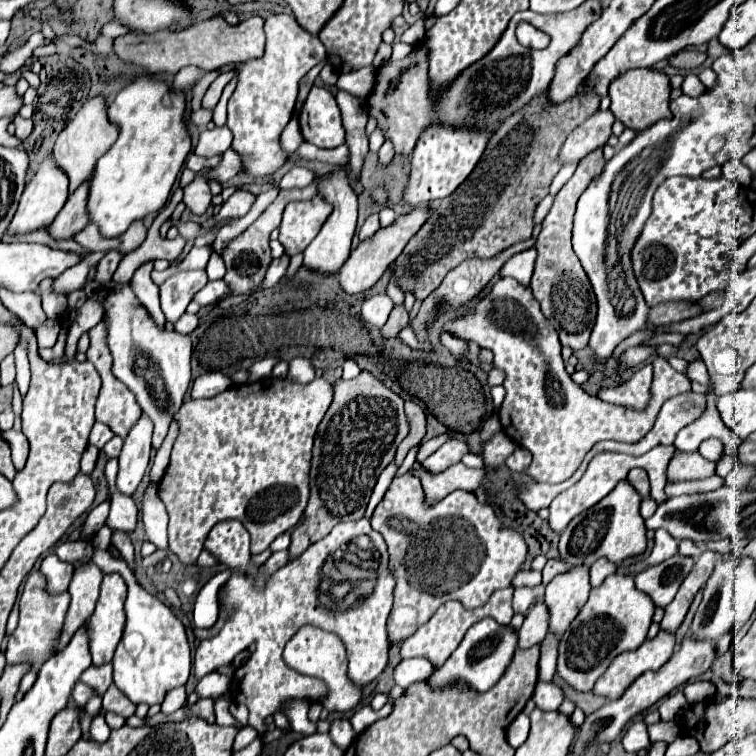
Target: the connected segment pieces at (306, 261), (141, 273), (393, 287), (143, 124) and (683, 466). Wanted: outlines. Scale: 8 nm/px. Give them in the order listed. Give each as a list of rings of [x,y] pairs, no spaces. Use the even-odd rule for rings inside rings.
[[[343,171],[323,177],[319,183],[319,189],[325,195],[325,199],[333,205],[333,213],[325,221],[319,235],[303,251],[303,267],[311,271],[319,271],[323,277],[331,277],[333,273],[341,269],[341,265],[347,261],[351,253],[351,239],[355,233],[355,225],[357,225],[357,195],[349,187],[349,179],[345,177]]]
[[[145,263],[141,265],[135,275],[133,275],[133,291],[137,293],[137,299],[149,309],[151,317],[157,321],[157,326],[160,329],[165,327],[165,316],[161,313],[161,307],[159,307],[159,297],[157,297],[157,285],[151,281],[151,269],[153,269],[153,263]]]
[[[391,271],[391,281],[389,281],[389,285],[387,285],[387,295],[393,299],[395,305],[401,305],[403,299],[405,299],[405,293],[401,291],[401,287],[399,287],[399,285],[395,283],[395,279],[393,279],[393,271]]]
[[[153,75],[131,81],[109,105],[109,119],[121,127],[119,139],[97,161],[87,211],[105,237],[119,237],[127,227],[165,207],[181,167],[191,151],[191,135],[185,121],[187,99]]]
[[[699,451],[697,453],[675,453],[667,467],[668,481],[688,481],[703,479],[715,475],[715,463],[705,461]]]

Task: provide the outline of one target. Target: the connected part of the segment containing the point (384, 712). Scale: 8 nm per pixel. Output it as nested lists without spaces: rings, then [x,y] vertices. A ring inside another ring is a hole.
[[[389,699],[389,701],[385,703],[385,707],[379,709],[379,711],[373,711],[369,705],[365,705],[365,707],[361,707],[361,709],[351,717],[351,725],[353,725],[355,733],[359,735],[359,733],[365,731],[371,723],[375,723],[377,719],[387,717],[391,711],[393,711],[393,699]]]

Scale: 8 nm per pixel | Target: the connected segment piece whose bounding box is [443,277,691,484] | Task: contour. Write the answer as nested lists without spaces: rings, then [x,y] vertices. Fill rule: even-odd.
[[[511,277],[495,281],[491,291],[473,307],[473,311],[455,321],[447,321],[443,331],[489,349],[493,352],[495,367],[507,373],[503,383],[507,395],[499,409],[499,417],[501,421],[507,421],[507,435],[533,455],[531,465],[524,473],[537,482],[558,484],[569,479],[583,457],[599,441],[613,439],[637,443],[651,431],[657,413],[667,399],[691,391],[691,381],[675,371],[663,357],[657,357],[653,361],[651,401],[643,411],[609,405],[599,397],[587,395],[565,371],[557,331],[545,321],[531,289],[519,285]],[[539,331],[549,331],[549,335]]]

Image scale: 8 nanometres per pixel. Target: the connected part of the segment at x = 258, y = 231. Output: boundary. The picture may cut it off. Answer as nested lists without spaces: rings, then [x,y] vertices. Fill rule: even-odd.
[[[311,183],[311,185],[303,187],[303,189],[283,189],[283,191],[279,191],[277,199],[261,213],[261,217],[259,217],[247,231],[243,231],[235,241],[229,243],[229,249],[225,249],[225,253],[223,253],[223,261],[225,261],[225,267],[227,267],[225,283],[229,285],[229,289],[233,291],[233,295],[237,295],[237,293],[249,293],[251,289],[259,287],[259,283],[263,281],[265,269],[267,269],[269,263],[271,263],[269,235],[271,235],[273,229],[279,227],[285,205],[287,205],[289,201],[309,199],[309,197],[313,197],[315,193],[317,193],[317,183]]]

